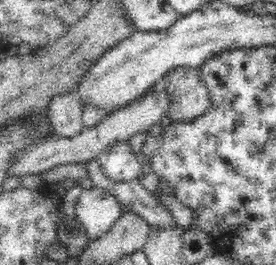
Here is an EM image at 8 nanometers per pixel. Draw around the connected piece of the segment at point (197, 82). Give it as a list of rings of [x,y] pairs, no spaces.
[[[179,67],[171,69],[156,85],[165,89],[171,104],[168,116],[171,123],[189,122],[205,115],[211,106],[208,86],[201,78],[198,68]]]

